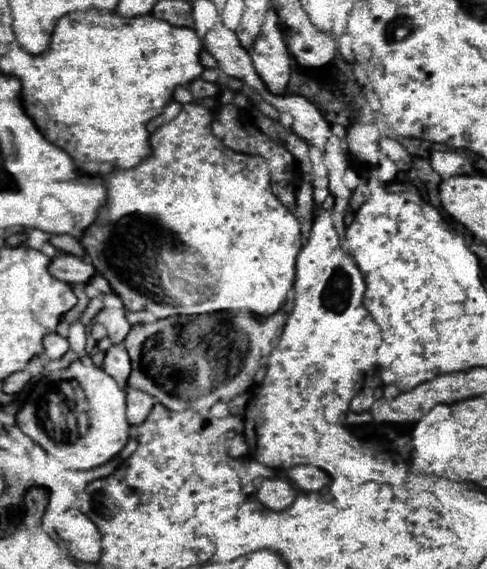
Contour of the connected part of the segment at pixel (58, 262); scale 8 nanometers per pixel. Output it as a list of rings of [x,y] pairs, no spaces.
[[[56,253],[54,257],[50,257],[50,263],[46,269],[54,279],[64,281],[68,285],[84,283],[92,273],[90,263],[86,263],[74,255],[68,255],[68,253]]]

